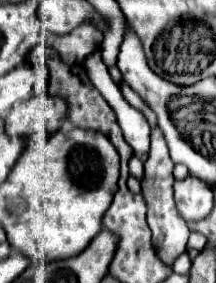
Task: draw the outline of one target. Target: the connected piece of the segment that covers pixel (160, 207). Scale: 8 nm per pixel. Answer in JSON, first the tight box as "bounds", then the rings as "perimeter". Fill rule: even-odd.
{"bounds":[142,126,190,266],"perimeter":[[[156,126],[152,128],[150,134],[150,152],[148,152],[148,160],[144,162],[144,178],[142,178],[142,196],[146,200],[148,212],[148,226],[152,230],[152,242],[154,242],[154,250],[160,256],[160,260],[166,266],[172,266],[174,260],[186,250],[186,242],[190,236],[190,230],[184,222],[184,218],[178,214],[176,204],[174,204],[174,192],[172,192],[172,184],[174,184],[174,162],[170,160],[162,130]]]}

